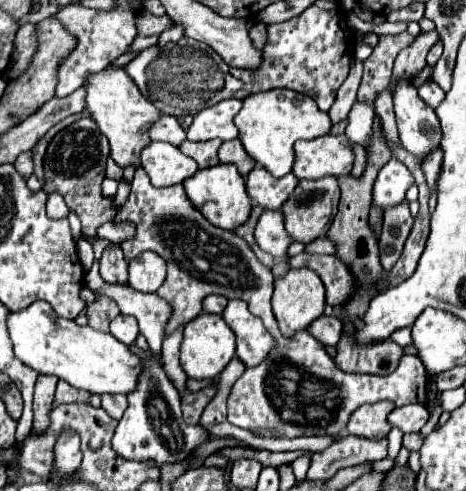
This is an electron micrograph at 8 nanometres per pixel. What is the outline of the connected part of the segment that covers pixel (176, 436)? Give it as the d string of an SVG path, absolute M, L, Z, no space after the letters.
M150 353L144 359L144 379L140 379L140 383L136 383L136 391L128 395L128 409L124 411L124 417L120 419L120 425L112 437L114 451L124 459L152 459L158 467L164 463L182 461L192 453L192 449L210 441L210 433L204 427L192 427L184 423L180 411L180 395L172 381L166 377L160 357L160 353Z

